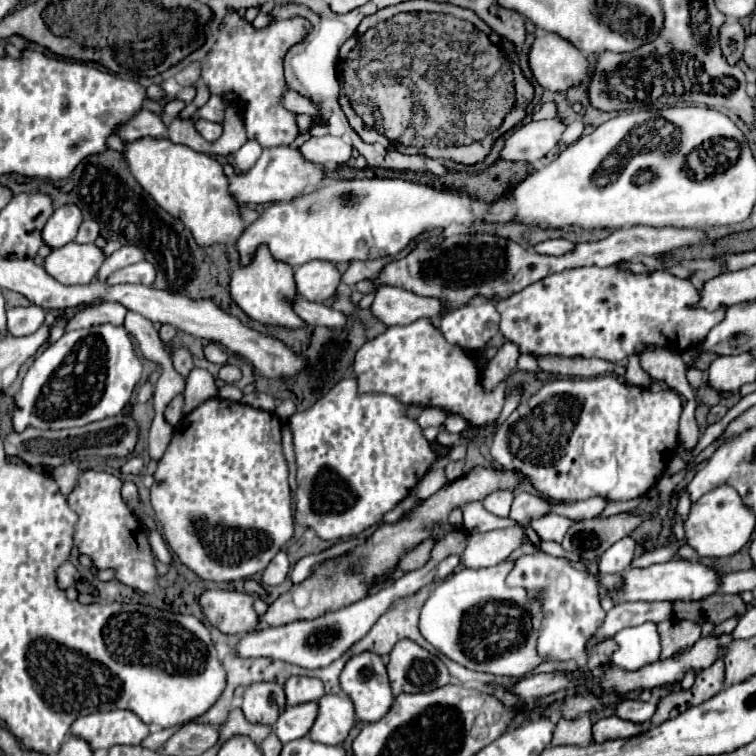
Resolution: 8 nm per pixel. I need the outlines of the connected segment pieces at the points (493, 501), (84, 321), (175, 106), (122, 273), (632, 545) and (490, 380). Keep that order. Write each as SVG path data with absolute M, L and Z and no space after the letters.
M497 490L497 492L489 494L483 502L485 502L485 508L491 514L495 514L495 516L509 516L513 498L515 498L515 494L511 490Z
M101 302L101 304L89 304L83 306L73 318L67 320L65 330L75 330L75 328L89 328L95 324L123 324L127 308L119 302Z
M179 98L169 100L167 104L163 104L163 112L161 112L161 120L163 120L163 124L169 126L169 124L181 114L181 110L183 110L185 106L187 106L187 104L185 104L183 100L179 100Z
M137 262L133 266L125 266L117 272L113 272L105 284L107 286L115 286L115 284L127 284L127 282L139 282L139 284L147 284L151 286L153 284L153 278L155 278L155 270L153 266L149 266L149 262Z
M631 536L621 538L619 542L615 542L615 544L601 556L599 570L601 570L601 572L609 572L609 574L623 572L623 570L631 564L637 546L639 546L639 542L631 538Z
M505 342L493 360L489 360L485 372L483 372L483 386L487 390L493 390L493 386L497 386L501 380L505 380L515 368L517 368L517 360L519 360L521 352L519 346L513 342Z

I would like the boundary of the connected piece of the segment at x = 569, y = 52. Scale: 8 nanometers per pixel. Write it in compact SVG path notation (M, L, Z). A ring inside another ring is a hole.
M537 34L529 50L529 68L543 88L565 92L585 80L587 58L557 34Z

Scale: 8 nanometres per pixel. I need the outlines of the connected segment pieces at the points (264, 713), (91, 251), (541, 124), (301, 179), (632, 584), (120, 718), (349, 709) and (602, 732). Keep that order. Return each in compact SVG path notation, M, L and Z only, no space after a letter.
M257 682L245 688L241 710L249 722L273 726L283 708L285 708L285 692L279 684Z
M69 242L53 250L45 260L43 268L51 278L65 286L87 284L99 270L103 262L103 252L95 244L77 244Z
M561 118L553 120L531 120L521 128L513 130L499 152L503 160L511 162L535 162L541 160L551 148L557 146L565 124Z
M277 146L263 150L257 164L245 174L235 174L229 182L229 194L237 204L265 204L265 202L289 202L305 186L319 184L323 180L323 168L307 162L299 150L289 146Z
M669 560L665 564L651 564L647 568L629 566L623 574L623 586L619 590L607 592L613 602L631 600L701 600L717 592L717 574L713 568L703 566L697 560Z
M111 710L81 716L71 724L71 736L85 740L91 750L109 750L117 744L137 746L149 728L129 710Z
M327 694L319 700L315 724L309 730L309 738L321 744L341 744L355 722L353 702L345 694Z
M609 716L593 724L593 740L595 742L607 742L609 738L631 738L633 734L641 734L645 730L645 724L635 724L621 720L617 716Z

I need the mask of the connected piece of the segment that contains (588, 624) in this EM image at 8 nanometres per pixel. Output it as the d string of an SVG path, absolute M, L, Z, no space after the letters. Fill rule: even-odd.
M545 552L533 556L521 556L517 566L511 570L507 578L509 586L523 586L533 596L541 590L543 606L549 612L545 618L545 626L537 644L537 650L547 660L579 660L585 656L585 642L593 630L603 622L605 612L599 604L599 588L595 576L587 572L579 572L569 566L567 558L555 558Z

